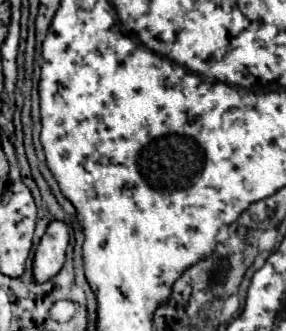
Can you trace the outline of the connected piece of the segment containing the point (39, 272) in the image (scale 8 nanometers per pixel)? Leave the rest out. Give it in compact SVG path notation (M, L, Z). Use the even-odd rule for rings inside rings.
M52 220L34 256L34 276L38 282L46 282L48 278L60 272L66 258L68 242L70 242L68 226L60 220Z

